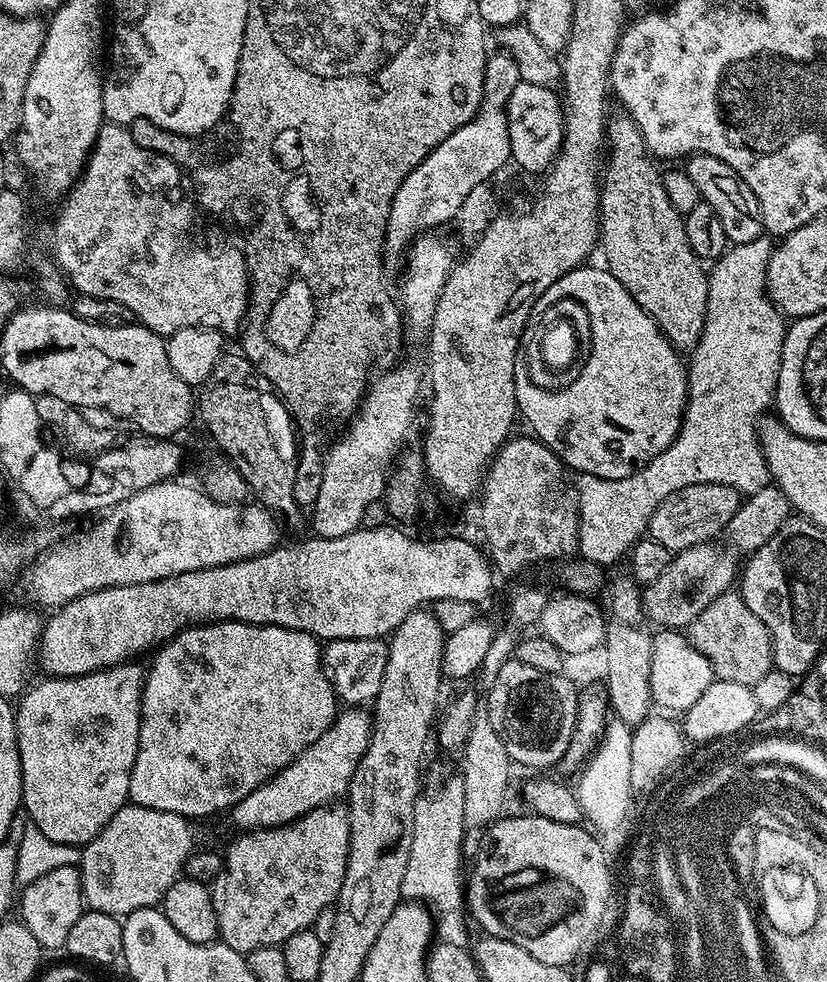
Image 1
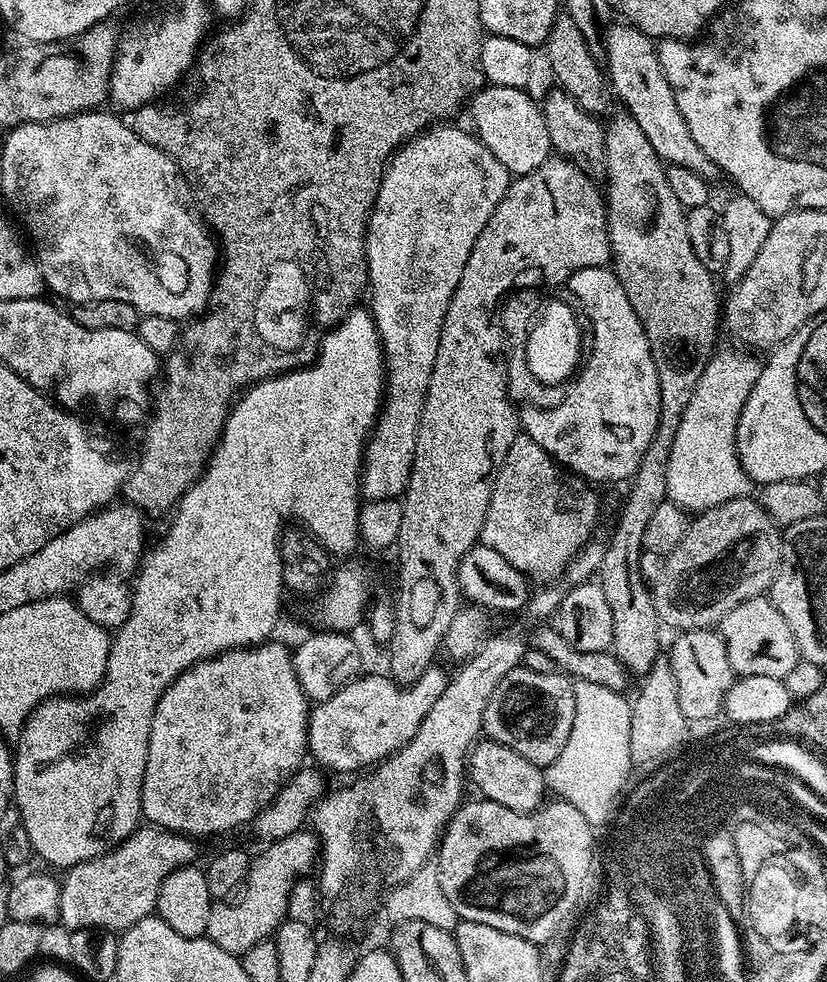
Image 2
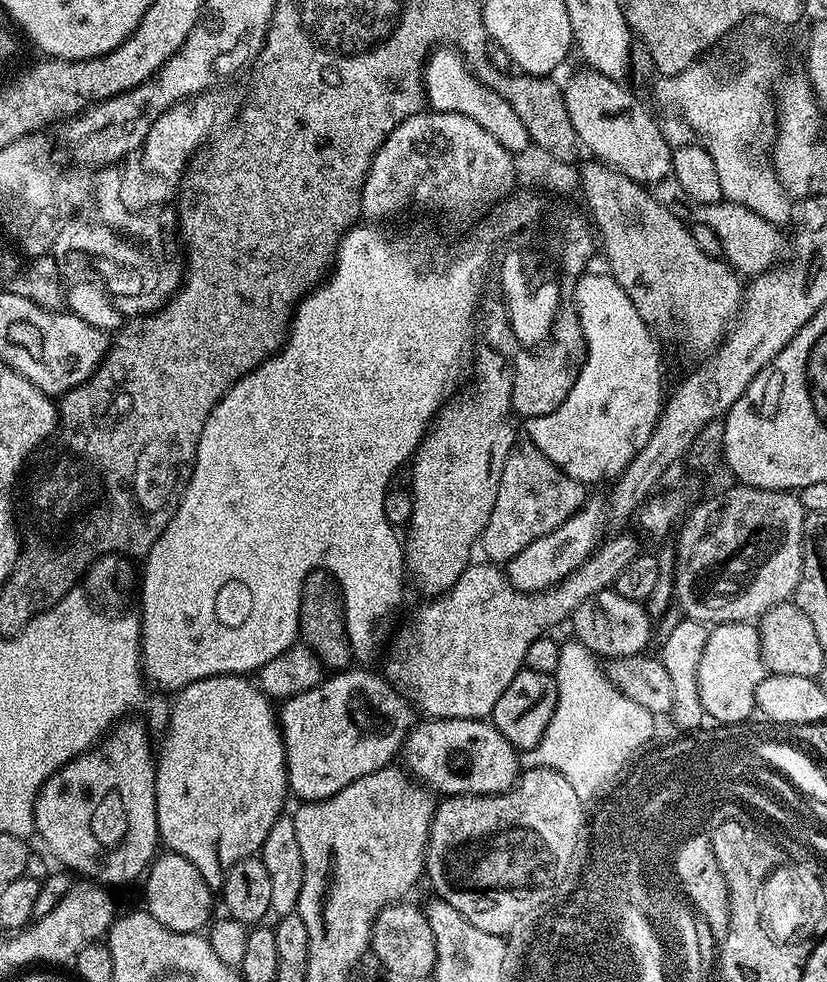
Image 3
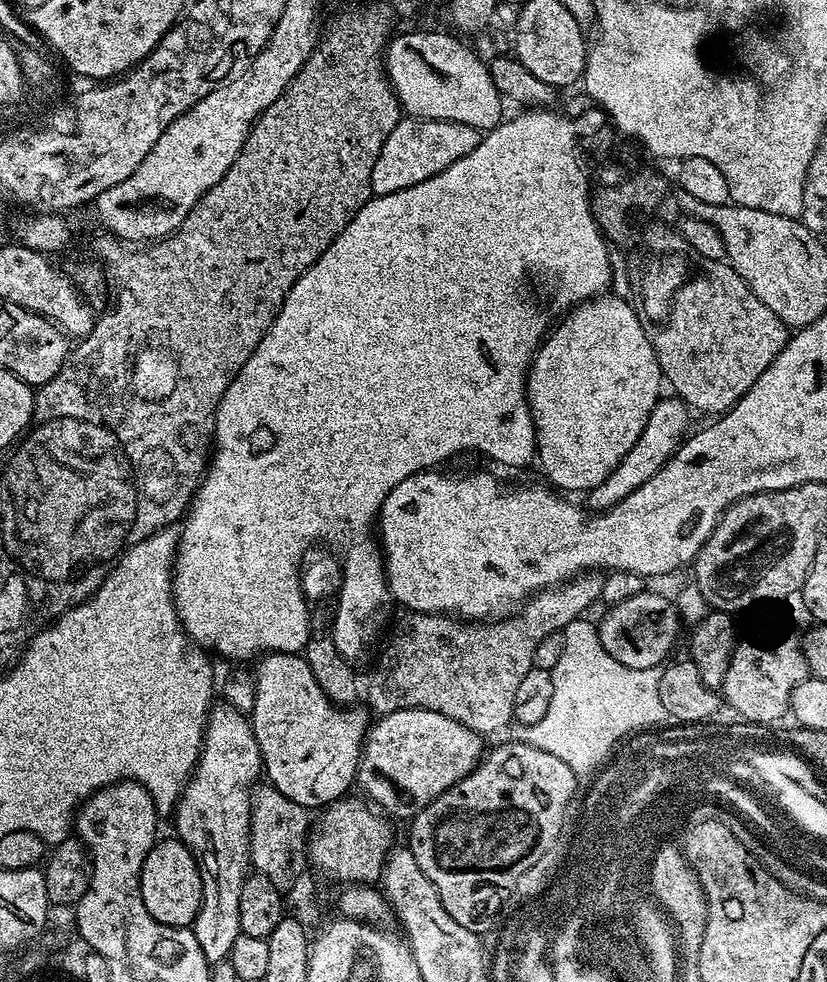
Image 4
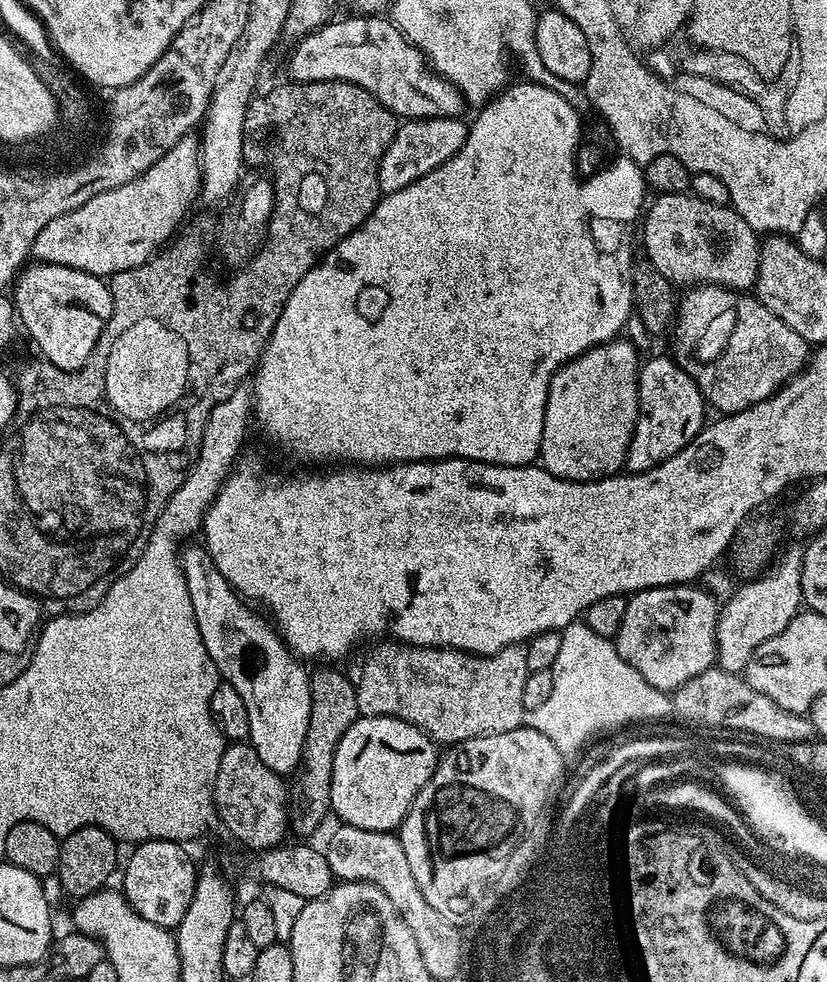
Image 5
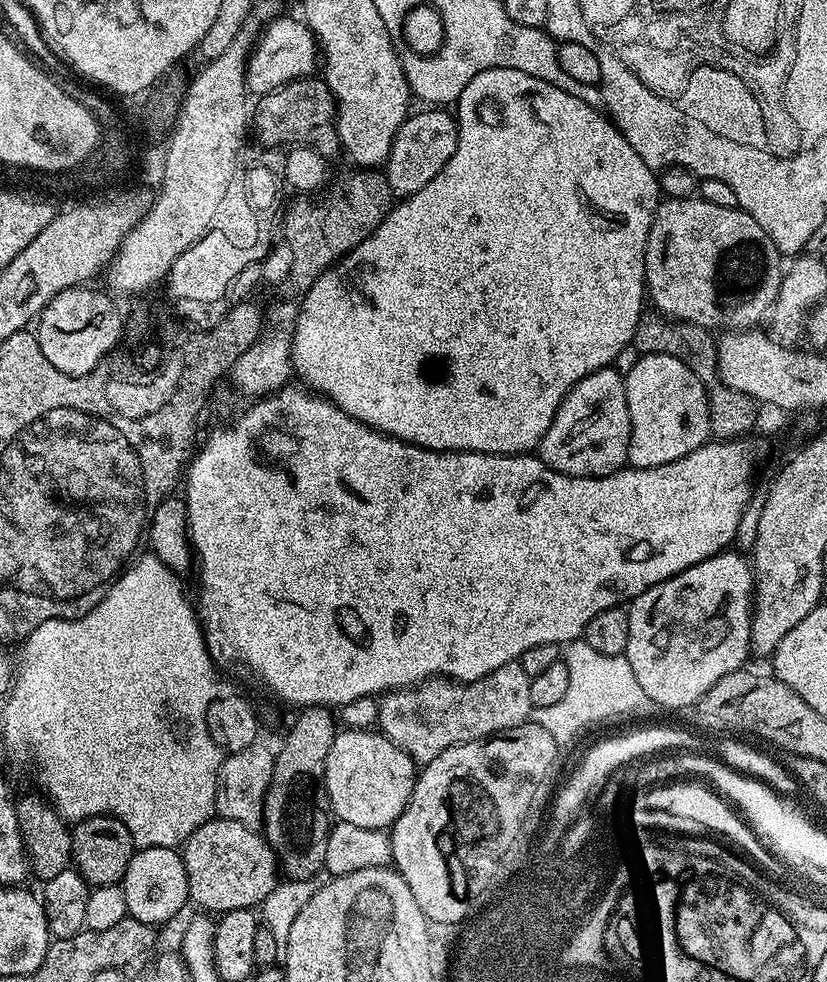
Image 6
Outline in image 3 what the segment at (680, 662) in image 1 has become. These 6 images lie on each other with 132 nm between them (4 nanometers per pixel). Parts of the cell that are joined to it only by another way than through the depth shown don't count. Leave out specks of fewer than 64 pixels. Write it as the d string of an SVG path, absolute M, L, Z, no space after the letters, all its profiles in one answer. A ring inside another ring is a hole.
M752 622L715 625L709 631L698 658L697 696L703 715L708 715L712 719L709 721L717 725L745 723L752 716L751 712L757 711L756 691L765 675L757 625Z

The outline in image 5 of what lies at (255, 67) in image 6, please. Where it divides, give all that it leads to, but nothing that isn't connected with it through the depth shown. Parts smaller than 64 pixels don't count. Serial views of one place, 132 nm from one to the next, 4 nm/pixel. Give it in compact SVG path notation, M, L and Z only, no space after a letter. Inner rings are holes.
M380 14L351 15L345 20L333 19L293 43L296 45L288 56L288 72L293 81L309 84L345 80L357 84L398 118L429 120L435 116L461 115L460 111L466 108L464 95L432 71L422 53L397 30L391 19Z

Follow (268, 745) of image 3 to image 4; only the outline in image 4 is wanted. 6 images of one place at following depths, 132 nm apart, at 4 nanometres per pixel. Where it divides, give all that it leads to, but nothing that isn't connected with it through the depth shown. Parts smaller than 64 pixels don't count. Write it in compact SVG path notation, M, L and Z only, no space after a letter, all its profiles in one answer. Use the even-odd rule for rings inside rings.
M213 703L208 725L204 728L200 760L176 803L174 813L175 835L192 852L200 866L200 881L204 883L204 901L191 929L209 965L229 959L234 942L242 934L238 901L244 878L250 872L252 802L254 789L262 780L263 766L264 758L258 738L254 738L251 719L228 703Z

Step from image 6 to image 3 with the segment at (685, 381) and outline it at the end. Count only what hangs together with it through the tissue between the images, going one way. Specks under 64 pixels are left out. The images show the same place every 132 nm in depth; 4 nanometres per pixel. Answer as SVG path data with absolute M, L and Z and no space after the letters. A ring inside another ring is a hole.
M588 498L572 517L567 518L550 533L535 538L534 542L530 542L524 550L507 561L508 581L523 592L544 592L553 588L570 574L574 574L574 570L578 570L578 566L588 560L605 539L609 531L607 528L610 528L610 521L605 501Z

